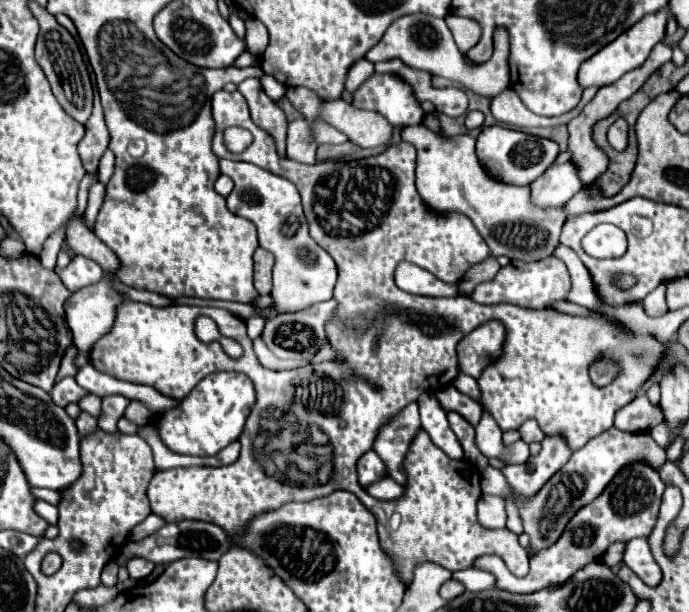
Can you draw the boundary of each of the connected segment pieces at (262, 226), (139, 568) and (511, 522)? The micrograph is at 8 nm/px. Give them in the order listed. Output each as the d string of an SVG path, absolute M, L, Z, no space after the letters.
M220 160L220 172L234 180L234 190L228 196L228 210L254 222L260 248L274 254L274 306L284 312L296 312L308 304L330 300L338 278L336 264L332 256L310 238L296 186L248 162Z
M130 560L130 562L126 564L132 580L142 580L142 578L150 576L152 570L154 570L154 566L156 566L156 564L152 564L152 562L148 562L148 560Z
M508 500L506 502L506 512L508 512L508 520L506 520L506 528L512 530L514 534L522 534L524 528L522 528L522 520L520 520L520 512L518 512L518 506Z

